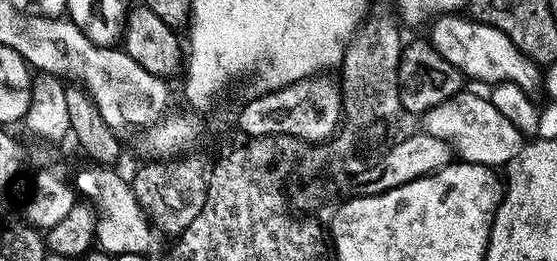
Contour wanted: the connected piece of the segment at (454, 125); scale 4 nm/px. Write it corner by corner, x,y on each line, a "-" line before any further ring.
461,90
457,96
450,97
437,108
432,108
426,113
426,132
434,138
448,143
453,153
463,163
484,164
493,170
508,165
524,148
526,137
515,128
513,122
504,118
483,95
475,96
469,90

